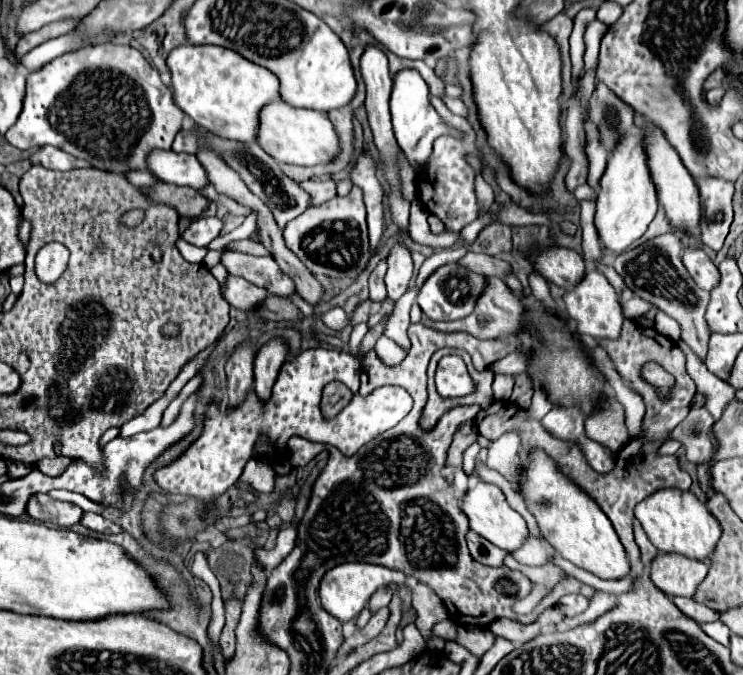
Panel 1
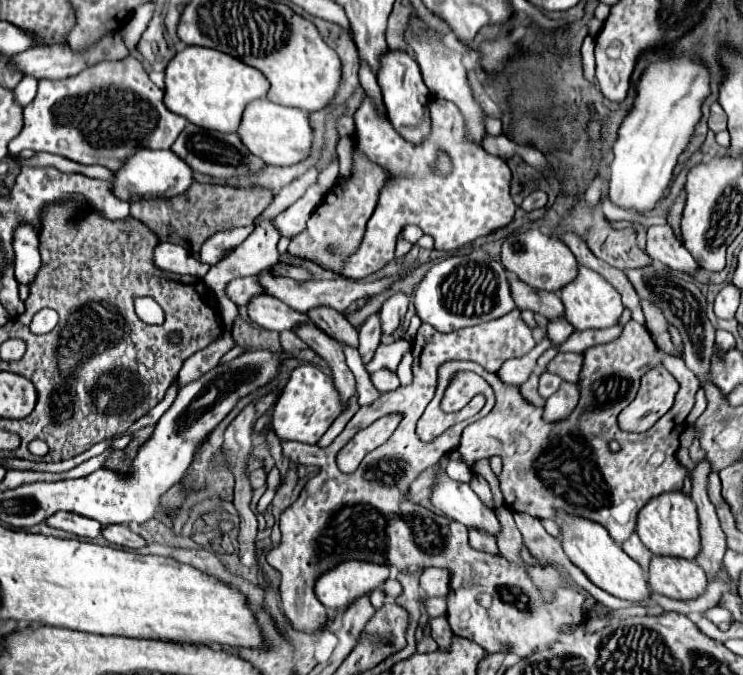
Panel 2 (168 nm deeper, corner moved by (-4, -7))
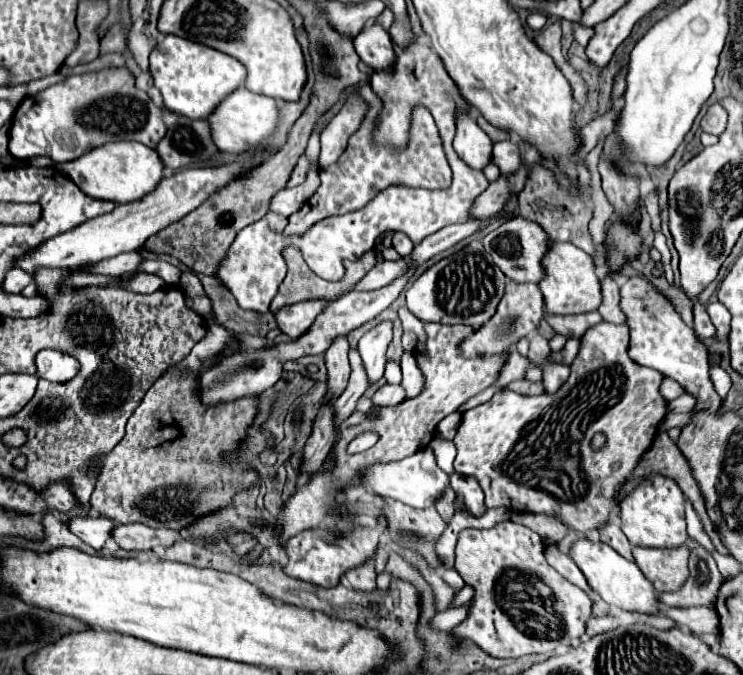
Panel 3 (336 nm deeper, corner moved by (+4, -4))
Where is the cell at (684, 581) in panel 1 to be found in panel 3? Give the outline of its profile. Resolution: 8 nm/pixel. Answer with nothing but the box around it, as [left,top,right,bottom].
[634,547,688,591]

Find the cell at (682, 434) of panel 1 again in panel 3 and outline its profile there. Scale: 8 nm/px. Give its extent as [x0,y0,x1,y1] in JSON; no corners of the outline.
[658,539,722,607]

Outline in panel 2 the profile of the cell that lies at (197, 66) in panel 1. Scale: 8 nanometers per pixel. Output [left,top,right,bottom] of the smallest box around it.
[164,46,268,132]

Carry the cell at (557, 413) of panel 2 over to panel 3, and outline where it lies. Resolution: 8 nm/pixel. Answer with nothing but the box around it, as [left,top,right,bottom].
[542,363,570,395]

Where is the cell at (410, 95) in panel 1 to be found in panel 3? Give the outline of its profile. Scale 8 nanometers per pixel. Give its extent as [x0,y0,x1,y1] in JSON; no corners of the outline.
[354,23,396,73]

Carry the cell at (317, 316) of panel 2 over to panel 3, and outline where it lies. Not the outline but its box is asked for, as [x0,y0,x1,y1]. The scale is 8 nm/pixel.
[324,335,350,401]

